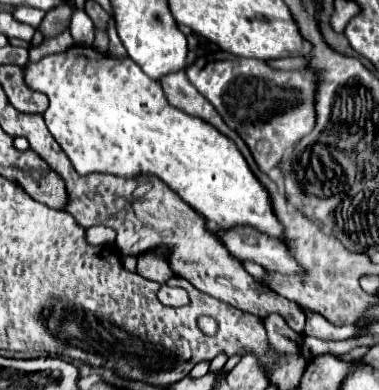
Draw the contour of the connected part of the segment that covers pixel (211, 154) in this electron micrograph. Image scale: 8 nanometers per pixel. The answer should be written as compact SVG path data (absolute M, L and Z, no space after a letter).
M72 45L62 53L46 55L38 63L26 65L24 79L30 89L48 95L50 107L44 113L46 125L80 175L112 173L130 179L142 173L154 175L220 229L230 231L230 227L254 227L256 231L284 241L286 231L272 209L272 197L250 171L236 143L204 119L174 109L166 101L162 87L154 79L146 77L132 59L112 59L92 47Z

